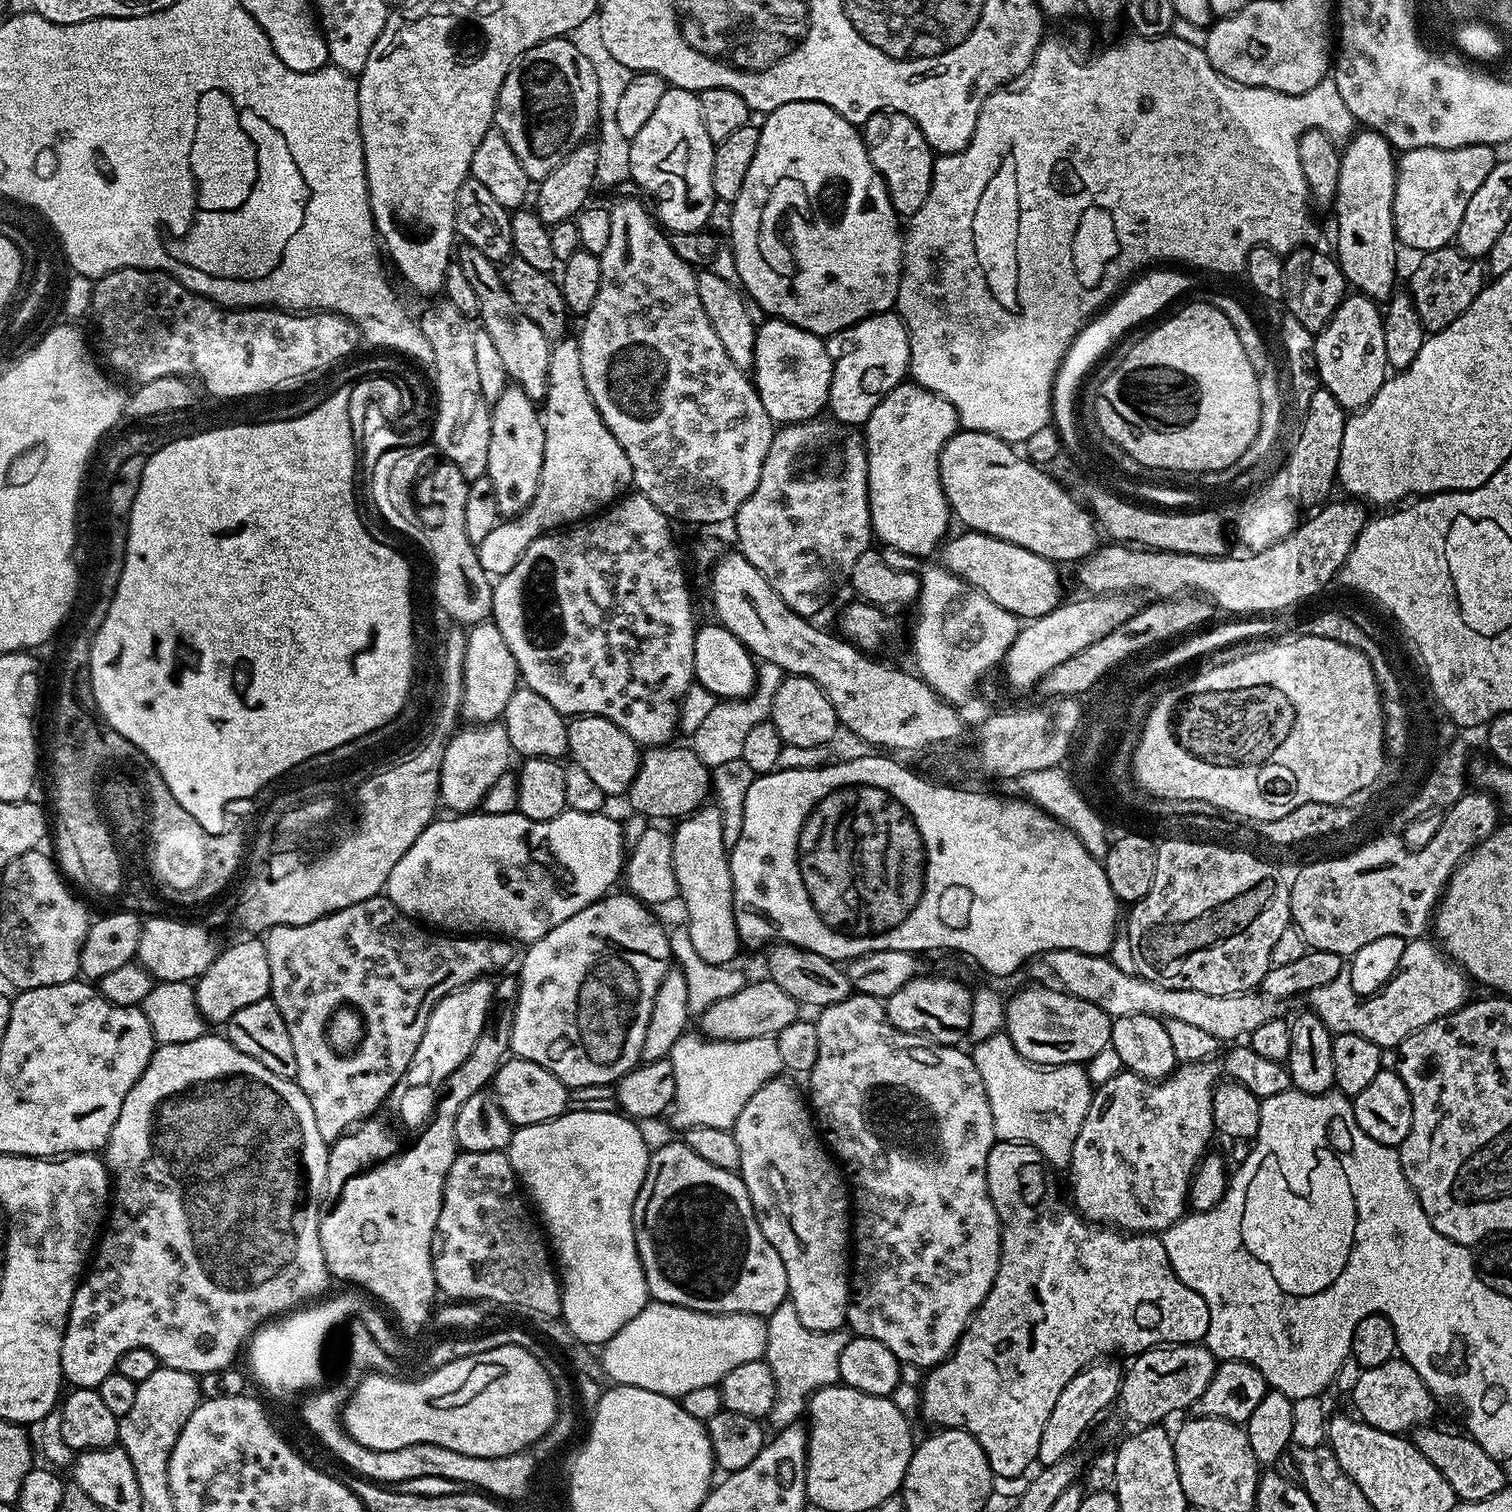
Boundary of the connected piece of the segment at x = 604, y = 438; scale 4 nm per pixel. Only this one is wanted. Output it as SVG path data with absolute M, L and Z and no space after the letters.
M565 338L555 341L555 343L551 345L551 349L550 366L548 367L548 389L546 390L546 394L542 401L542 419L544 421L544 433L546 434L546 446L544 447L542 474L540 475L540 481L538 482L538 490L534 494L530 506L526 506L524 512L521 512L519 516L501 519L500 524L494 526L494 530L490 530L490 534L486 534L486 538L482 538L482 542L476 545L478 562L482 562L482 570L486 570L486 574L490 578L499 578L506 574L510 574L510 570L514 570L514 566L518 566L522 554L526 554L528 544L537 540L539 536L545 536L548 532L554 532L565 526L571 526L577 522L583 521L585 518L591 517L593 514L599 513L601 510L609 507L613 502L621 499L621 497L633 487L630 458L626 458L626 450L622 450L622 446L618 446L618 438L614 438L614 434L610 434L606 422L602 422L602 414L598 407L597 397L594 395L593 389L592 392L588 389L588 380L584 377L584 360L580 357L579 346L576 345L571 338Z

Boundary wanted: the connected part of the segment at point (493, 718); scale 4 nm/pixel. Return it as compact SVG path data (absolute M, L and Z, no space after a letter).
M491 622L471 625L466 632L464 697L460 699L460 710L463 719L473 725L491 724L499 721L506 710L506 702L510 702L510 694L516 692L520 683L520 671L514 662L514 654L510 654L510 646L506 646L506 638L502 638L502 630L498 630L498 626Z

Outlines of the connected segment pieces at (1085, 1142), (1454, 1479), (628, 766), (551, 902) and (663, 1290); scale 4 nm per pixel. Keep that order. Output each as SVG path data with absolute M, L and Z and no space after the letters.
M1213 1058L1210 1060L1196 1060L1193 1064L1180 1064L1163 1080L1143 1080L1138 1074L1122 1070L1093 1091L1090 1110L1086 1110L1082 1130L1078 1130L1078 1138L1074 1142L1072 1161L1069 1162L1066 1169L1068 1180L1072 1183L1071 1203L1085 1220L1101 1226L1111 1226L1125 1234L1163 1234L1167 1228L1174 1226L1174 1222L1184 1219L1186 1209L1190 1204L1192 1177L1196 1175L1196 1169L1199 1168L1200 1161L1204 1159L1209 1151L1208 1143L1211 1142L1212 1136L1214 1137L1216 1132L1214 1118L1212 1117L1212 1095L1222 1079L1218 1061L1219 1059Z
M1421 1426L1411 1433L1412 1445L1450 1482L1450 1490L1454 1490L1457 1501L1467 1502L1470 1500L1481 1500L1490 1498L1504 1489L1505 1484L1509 1483L1510 1476L1504 1473L1505 1465L1499 1460L1490 1458L1482 1446L1467 1434L1459 1436L1456 1432L1443 1432L1440 1428L1433 1426Z
M574 716L567 721L567 726L567 755L570 757L571 763L582 766L582 770L586 770L587 776L602 789L605 797L623 797L627 794L634 782L634 778L638 774L638 766L642 759L641 745L636 744L634 738L630 738L630 734L626 734L626 730L622 730L622 726L614 726L614 722L610 722L610 718L602 718L601 716Z
M476 810L471 814L456 814L448 818L452 820L433 819L432 823L426 826L426 830L422 830L422 834L418 834L414 846L410 846L410 850L406 850L406 854L402 854L402 858L398 858L398 866L394 866L394 870L390 870L386 895L389 900L394 902L394 906L402 909L407 916L411 916L433 929L443 930L448 934L491 934L493 937L507 938L512 942L524 940L525 945L532 944L538 938L550 934L550 930L554 930L554 926L562 926L562 922L566 922L566 918L578 914L578 910L590 906L595 900L604 899L615 889L612 887L615 886L616 880L618 884L621 879L622 869L626 863L624 829L620 820L616 821L614 817L608 815L604 812L565 810L549 815L547 818L533 818L519 810L510 814L486 814L483 810Z
M683 1142L664 1144L649 1155L646 1178L634 1202L632 1225L638 1258L653 1301L695 1312L754 1314L767 1318L789 1299L786 1266L782 1266L778 1250L762 1234L743 1178L722 1166L714 1166L714 1162L706 1162L706 1158L698 1158Z

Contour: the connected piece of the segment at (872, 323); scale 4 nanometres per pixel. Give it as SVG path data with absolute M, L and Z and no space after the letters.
M889 310L860 320L841 332L832 333L826 343L832 359L832 381L828 395L830 412L844 424L861 427L882 398L909 375L908 331L899 313Z

